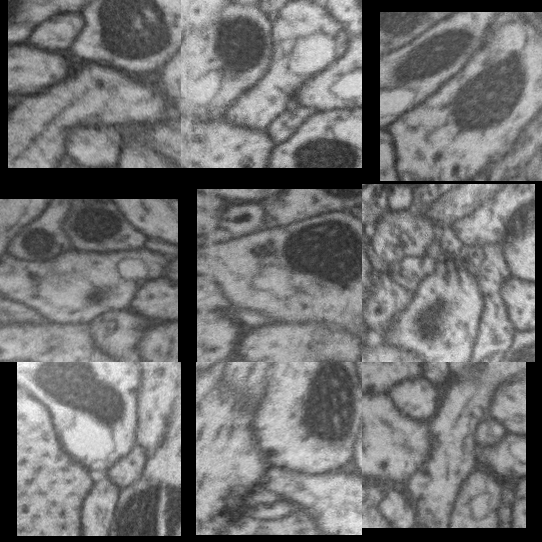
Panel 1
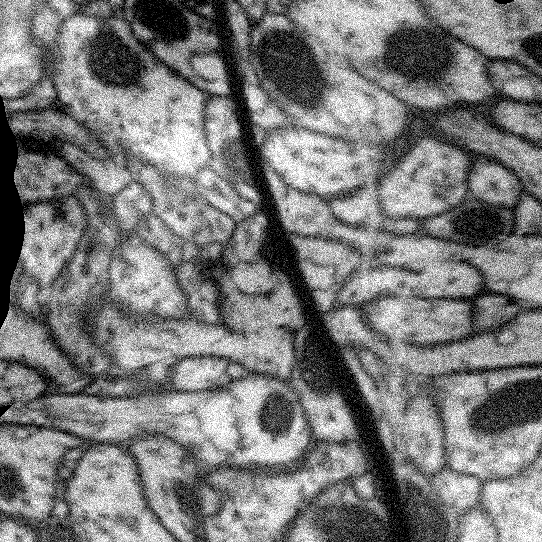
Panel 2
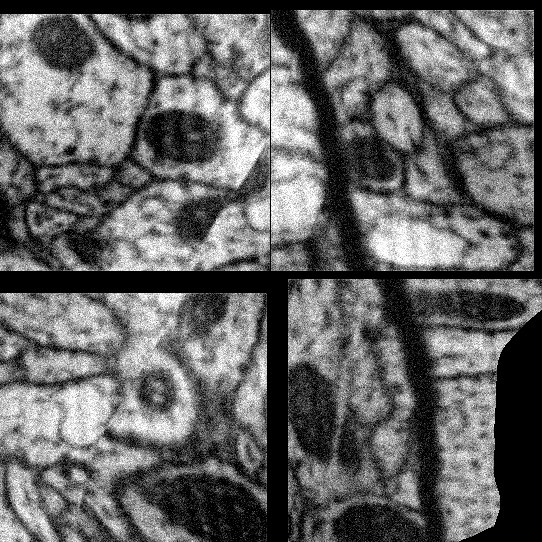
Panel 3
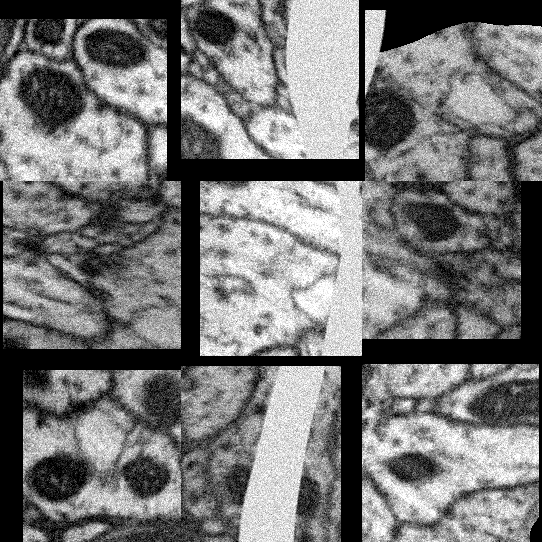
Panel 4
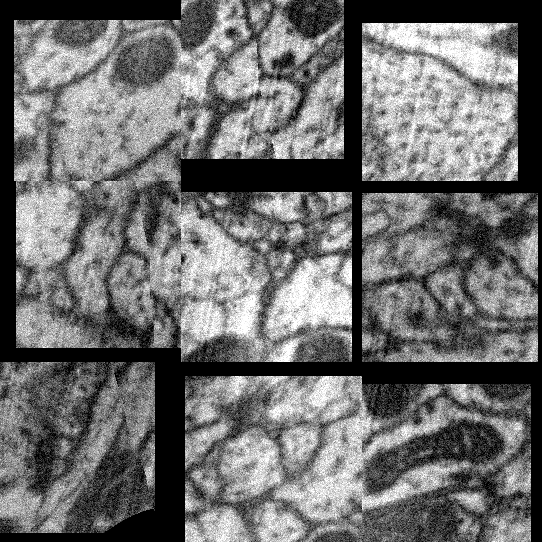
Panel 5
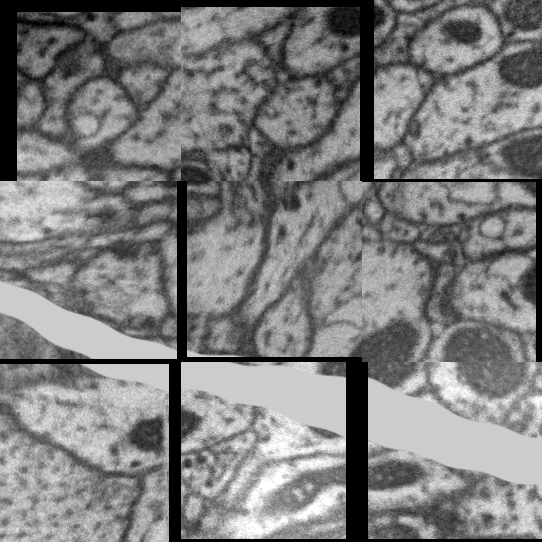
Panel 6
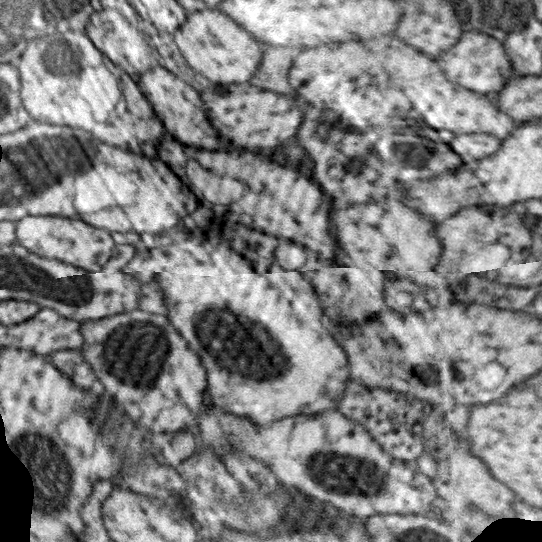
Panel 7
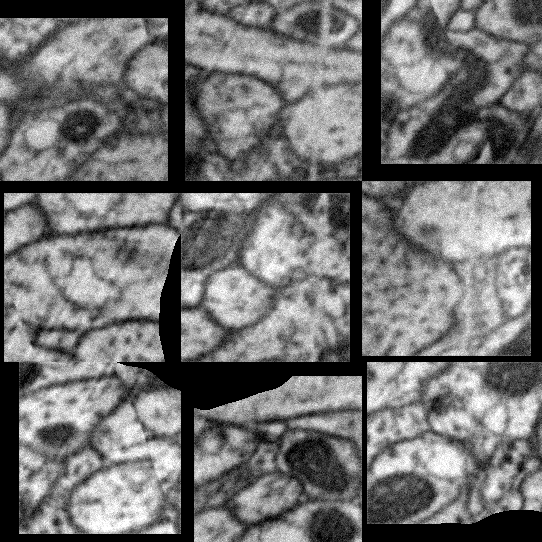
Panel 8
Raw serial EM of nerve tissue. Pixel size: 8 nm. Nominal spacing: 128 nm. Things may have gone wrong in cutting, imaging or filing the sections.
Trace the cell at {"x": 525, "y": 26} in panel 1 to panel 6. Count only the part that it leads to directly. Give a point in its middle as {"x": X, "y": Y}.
{"x": 522, "y": 90}

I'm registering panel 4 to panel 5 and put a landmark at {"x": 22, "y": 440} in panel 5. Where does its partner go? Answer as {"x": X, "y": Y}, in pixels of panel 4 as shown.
{"x": 329, "y": 532}

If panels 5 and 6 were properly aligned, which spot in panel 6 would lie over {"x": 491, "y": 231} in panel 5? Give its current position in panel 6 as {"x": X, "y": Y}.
{"x": 146, "y": 230}

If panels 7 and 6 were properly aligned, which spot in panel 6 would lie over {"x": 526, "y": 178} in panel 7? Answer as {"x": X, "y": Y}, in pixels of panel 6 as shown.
{"x": 70, "y": 222}

